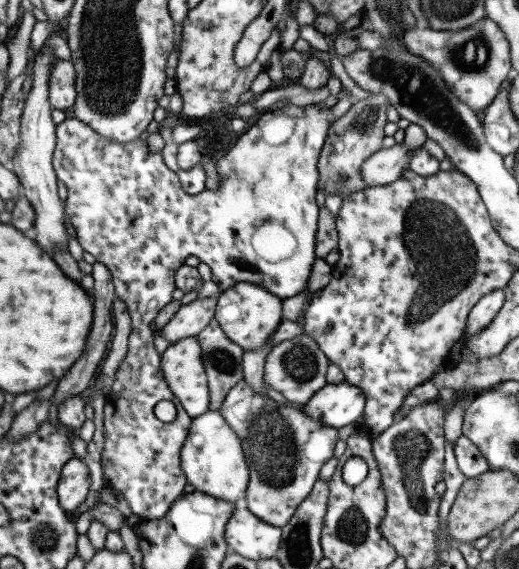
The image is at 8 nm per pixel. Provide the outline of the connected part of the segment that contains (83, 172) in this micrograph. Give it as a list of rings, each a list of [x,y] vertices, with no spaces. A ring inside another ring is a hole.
[[[346,92],[346,94],[331,107],[320,107],[318,104],[304,106],[287,104],[275,110],[264,110],[260,112],[257,121],[244,133],[238,134],[238,139],[235,144],[225,155],[219,157],[214,163],[216,173],[220,178],[220,185],[212,191],[203,189],[200,193],[191,195],[190,197],[183,196],[177,175],[166,168],[164,162],[162,162],[160,151],[150,153],[147,143],[141,141],[140,138],[133,139],[128,143],[116,143],[115,141],[98,135],[95,131],[92,131],[92,128],[69,115],[67,115],[65,120],[55,125],[55,148],[51,155],[51,166],[53,167],[57,179],[62,181],[67,189],[63,210],[66,213],[66,217],[68,217],[68,221],[70,221],[72,227],[75,229],[77,242],[83,251],[90,253],[96,262],[101,263],[110,272],[113,293],[115,297],[118,297],[118,300],[124,303],[126,312],[131,321],[131,331],[127,338],[126,355],[124,355],[124,360],[122,360],[118,368],[116,368],[117,371],[114,372],[113,382],[103,405],[102,425],[104,428],[104,443],[101,451],[100,459],[102,460],[100,460],[100,466],[101,471],[104,471],[104,475],[106,475],[104,487],[116,489],[116,491],[122,493],[132,514],[138,516],[140,520],[152,520],[164,517],[170,504],[179,497],[182,493],[182,489],[184,489],[184,485],[187,483],[182,468],[180,467],[179,453],[184,439],[188,436],[191,417],[188,417],[188,414],[183,410],[183,407],[175,398],[175,395],[172,395],[170,388],[164,381],[164,376],[162,376],[162,371],[160,371],[160,355],[153,347],[153,339],[156,333],[152,329],[152,321],[156,318],[158,311],[163,309],[172,300],[172,292],[174,292],[175,289],[175,271],[183,264],[186,257],[194,255],[200,262],[205,263],[211,269],[211,280],[216,283],[220,292],[228,290],[228,288],[232,287],[235,283],[248,282],[264,288],[264,291],[268,291],[271,295],[279,297],[281,301],[301,293],[306,287],[306,281],[310,273],[310,268],[312,267],[312,262],[317,258],[315,256],[315,233],[317,230],[317,215],[319,209],[314,202],[318,179],[316,167],[317,159],[329,125],[349,109],[351,106],[350,100],[351,94]],[[264,223],[268,223],[268,225],[270,225],[270,223],[280,223],[280,229],[282,229],[282,231],[280,231],[280,233],[262,233],[260,227],[262,227]],[[162,399],[173,403],[176,409],[175,418],[170,422],[162,422],[152,413],[154,405],[156,405],[158,401],[162,401]]]

